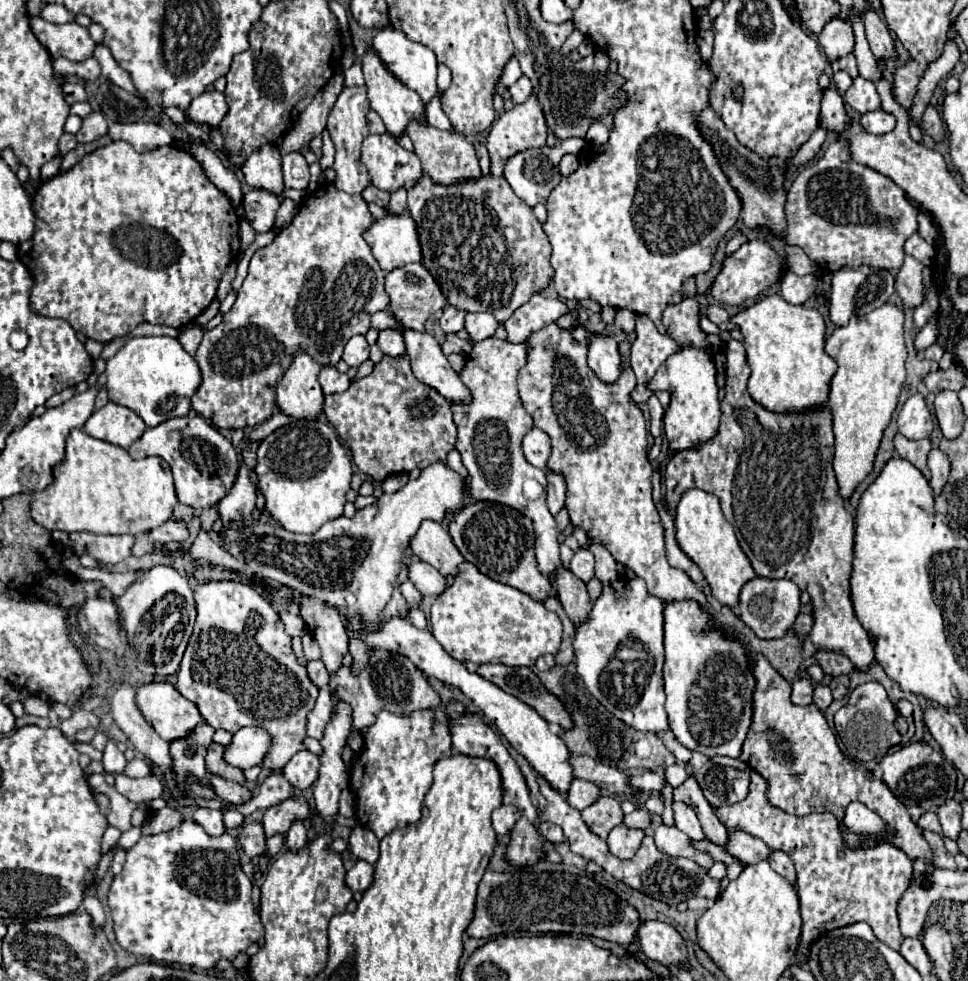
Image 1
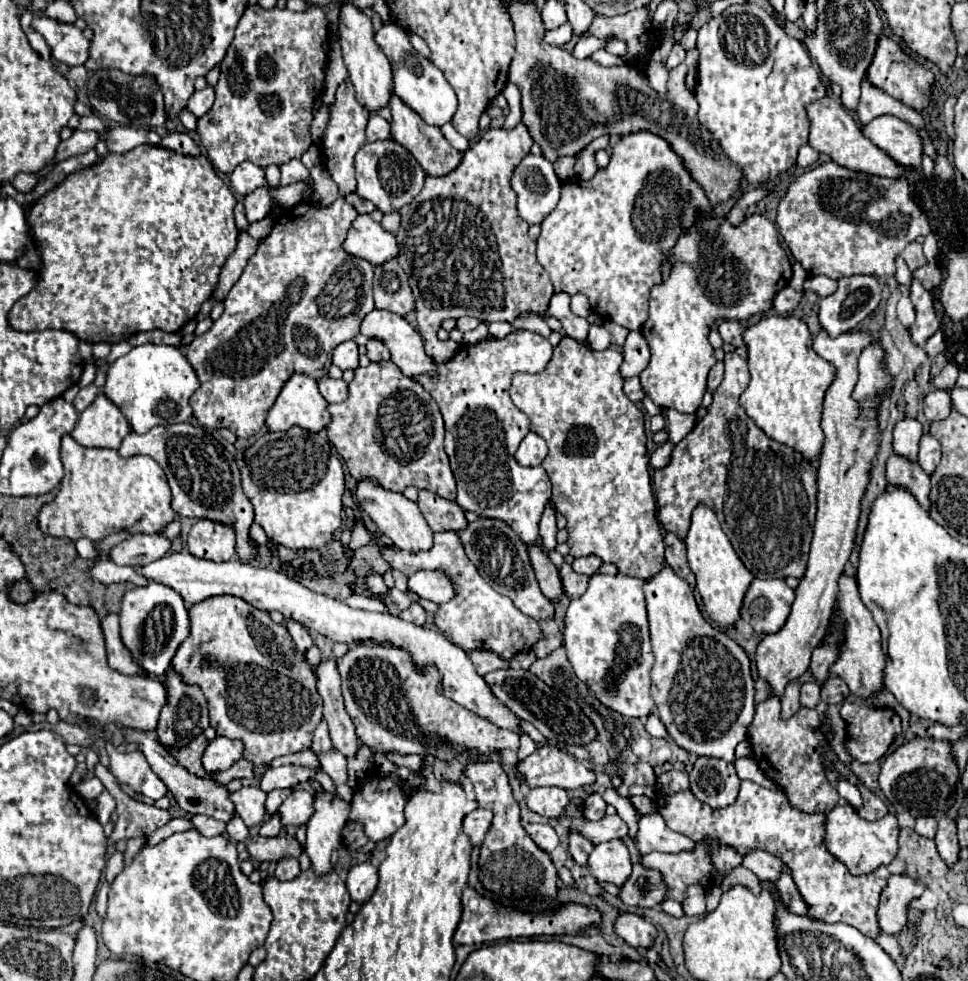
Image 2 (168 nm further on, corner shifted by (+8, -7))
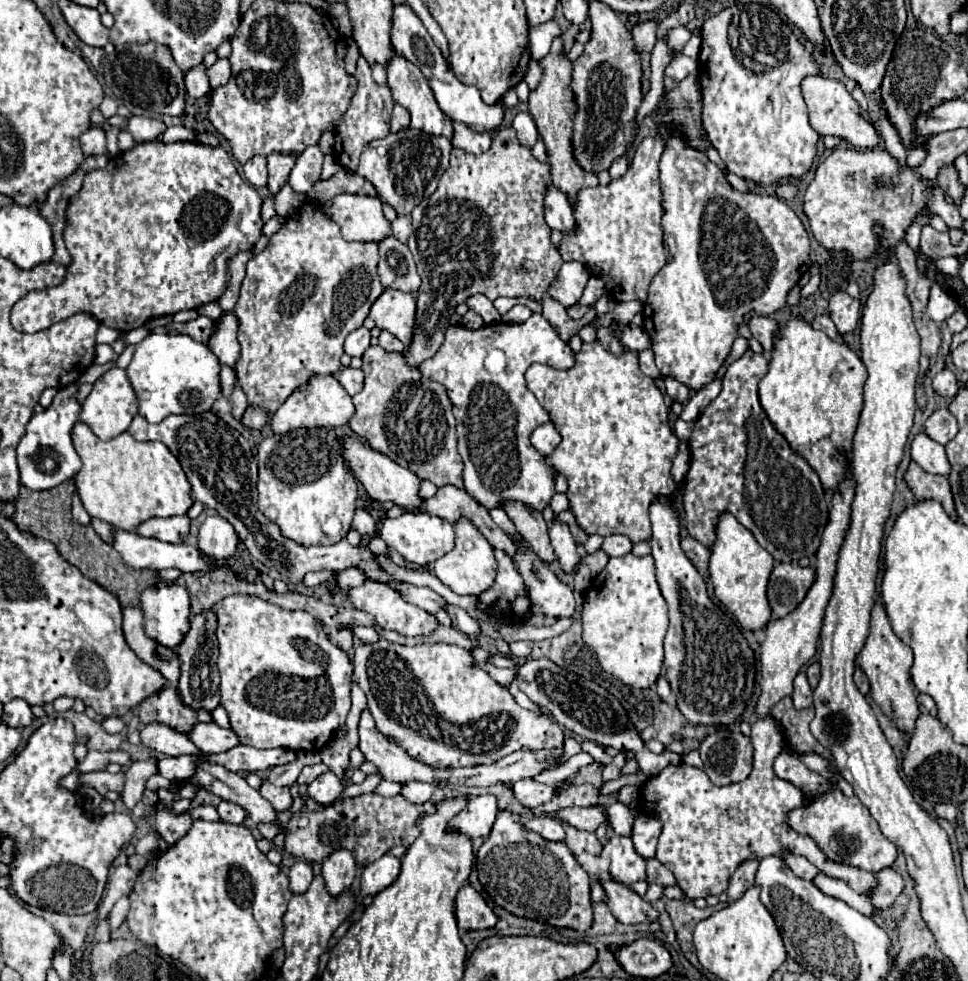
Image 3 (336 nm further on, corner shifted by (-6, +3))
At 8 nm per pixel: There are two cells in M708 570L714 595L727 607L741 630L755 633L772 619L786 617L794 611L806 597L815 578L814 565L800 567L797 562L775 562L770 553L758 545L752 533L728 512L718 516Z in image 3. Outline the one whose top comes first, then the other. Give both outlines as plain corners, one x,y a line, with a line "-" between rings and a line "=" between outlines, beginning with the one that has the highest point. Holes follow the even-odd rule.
728,512
718,516
715,528
715,540
711,546
708,562
710,581
714,586
714,595
727,607
741,630
755,633
771,622
771,609
767,599
767,585
775,560
758,545
754,536
746,527
=
775,562
767,585
767,599
769,601
772,619
786,617
802,603
806,593
810,590
815,578
814,565
800,567
797,562
779,563

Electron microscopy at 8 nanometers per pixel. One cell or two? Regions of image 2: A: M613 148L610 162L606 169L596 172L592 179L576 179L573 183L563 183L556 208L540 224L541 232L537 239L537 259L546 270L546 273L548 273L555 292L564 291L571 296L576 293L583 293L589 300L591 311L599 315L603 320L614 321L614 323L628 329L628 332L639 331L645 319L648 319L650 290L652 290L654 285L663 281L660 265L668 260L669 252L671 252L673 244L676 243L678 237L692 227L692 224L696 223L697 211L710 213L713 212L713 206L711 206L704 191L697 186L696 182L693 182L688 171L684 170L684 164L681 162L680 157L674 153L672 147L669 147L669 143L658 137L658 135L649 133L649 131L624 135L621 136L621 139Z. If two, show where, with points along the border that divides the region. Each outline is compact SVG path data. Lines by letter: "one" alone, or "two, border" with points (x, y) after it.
A: one

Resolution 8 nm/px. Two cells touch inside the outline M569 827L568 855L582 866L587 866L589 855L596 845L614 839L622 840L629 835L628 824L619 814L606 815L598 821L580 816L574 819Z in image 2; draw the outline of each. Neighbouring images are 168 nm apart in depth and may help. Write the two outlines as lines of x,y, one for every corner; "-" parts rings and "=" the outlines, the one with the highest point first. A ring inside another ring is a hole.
619,814
606,815
598,821
580,816
574,819
569,827
570,832
582,835
594,846
614,839
622,840
629,835
628,824
619,817
=
570,832
569,834
569,857
574,859
578,865
587,866
590,853
593,851
594,844
588,839

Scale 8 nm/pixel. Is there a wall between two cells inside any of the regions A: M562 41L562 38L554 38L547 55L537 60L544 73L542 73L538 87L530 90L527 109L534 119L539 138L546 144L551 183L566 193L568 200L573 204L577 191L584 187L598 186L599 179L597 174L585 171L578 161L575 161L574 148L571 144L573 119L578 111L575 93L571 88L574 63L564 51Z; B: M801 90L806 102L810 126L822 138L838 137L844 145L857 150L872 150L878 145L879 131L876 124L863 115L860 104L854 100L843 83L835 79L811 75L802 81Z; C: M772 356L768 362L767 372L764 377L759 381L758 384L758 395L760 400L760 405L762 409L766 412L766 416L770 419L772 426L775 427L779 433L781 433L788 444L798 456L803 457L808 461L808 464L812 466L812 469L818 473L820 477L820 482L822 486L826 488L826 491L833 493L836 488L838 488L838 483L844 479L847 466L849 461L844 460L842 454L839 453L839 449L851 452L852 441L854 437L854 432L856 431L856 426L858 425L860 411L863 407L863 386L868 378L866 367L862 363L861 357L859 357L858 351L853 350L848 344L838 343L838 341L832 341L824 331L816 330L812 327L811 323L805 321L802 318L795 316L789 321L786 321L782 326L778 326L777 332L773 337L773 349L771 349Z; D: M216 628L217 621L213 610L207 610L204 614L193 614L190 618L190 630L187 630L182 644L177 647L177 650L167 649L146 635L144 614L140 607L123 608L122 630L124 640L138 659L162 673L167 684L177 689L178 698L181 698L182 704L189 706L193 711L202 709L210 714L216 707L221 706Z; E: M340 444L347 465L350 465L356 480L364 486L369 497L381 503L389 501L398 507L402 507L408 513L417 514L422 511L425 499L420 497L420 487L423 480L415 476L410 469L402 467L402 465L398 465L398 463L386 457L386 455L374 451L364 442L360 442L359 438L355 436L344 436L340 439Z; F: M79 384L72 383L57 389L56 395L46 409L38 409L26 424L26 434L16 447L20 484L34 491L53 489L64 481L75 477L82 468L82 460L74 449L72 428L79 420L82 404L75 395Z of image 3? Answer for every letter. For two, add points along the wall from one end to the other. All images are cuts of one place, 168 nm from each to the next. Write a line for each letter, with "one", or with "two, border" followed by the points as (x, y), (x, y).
A: one
B: one
C: one
D: two, border (177, 650), (180, 663), (178, 667), (179, 675), (174, 687)
E: one
F: one

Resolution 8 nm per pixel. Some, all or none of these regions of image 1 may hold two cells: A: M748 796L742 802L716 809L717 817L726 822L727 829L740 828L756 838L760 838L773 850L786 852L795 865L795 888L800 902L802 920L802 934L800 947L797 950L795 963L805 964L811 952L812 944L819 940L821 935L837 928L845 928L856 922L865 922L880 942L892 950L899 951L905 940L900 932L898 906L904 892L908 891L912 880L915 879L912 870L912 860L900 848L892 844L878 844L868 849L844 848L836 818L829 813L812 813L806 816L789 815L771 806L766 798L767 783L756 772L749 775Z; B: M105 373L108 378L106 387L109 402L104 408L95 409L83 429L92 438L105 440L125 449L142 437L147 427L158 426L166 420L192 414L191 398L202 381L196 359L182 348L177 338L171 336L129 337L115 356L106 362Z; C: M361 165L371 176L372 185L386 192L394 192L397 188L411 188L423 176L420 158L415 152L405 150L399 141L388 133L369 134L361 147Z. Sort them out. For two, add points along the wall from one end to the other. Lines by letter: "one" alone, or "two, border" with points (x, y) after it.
A: one
B: two, border (109, 401), (129, 407), (143, 421), (146, 427)
C: one

